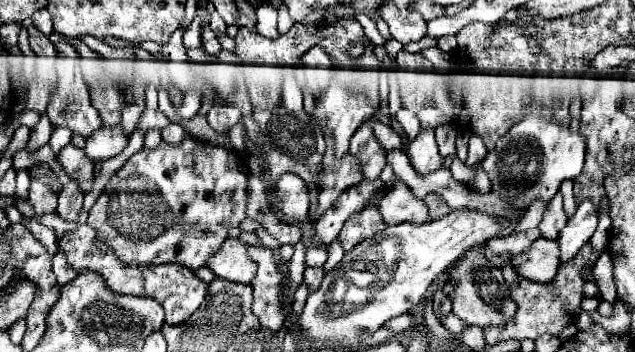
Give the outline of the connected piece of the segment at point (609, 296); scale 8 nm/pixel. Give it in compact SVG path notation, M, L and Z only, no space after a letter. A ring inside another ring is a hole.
M606 252L602 254L593 268L596 285L603 300L614 303L617 299L617 289L613 277L613 261Z

